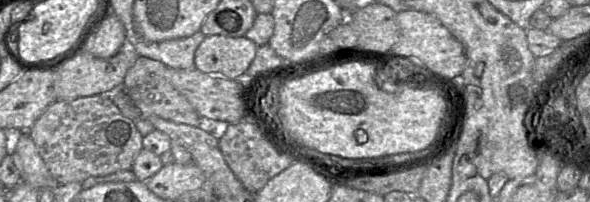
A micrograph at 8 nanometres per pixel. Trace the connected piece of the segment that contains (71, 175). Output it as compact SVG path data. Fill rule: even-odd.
M111 94L79 97L73 100L56 100L29 129L46 167L59 184L82 183L89 177L106 176L118 171L131 170L135 158L143 149L143 136L135 121L125 117L112 100Z

